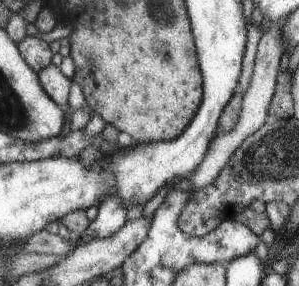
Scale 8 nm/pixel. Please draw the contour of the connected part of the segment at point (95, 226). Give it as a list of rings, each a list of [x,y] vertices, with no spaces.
[[[115,194],[99,202],[98,214],[87,226],[86,233],[94,238],[109,238],[126,225],[127,207]]]

